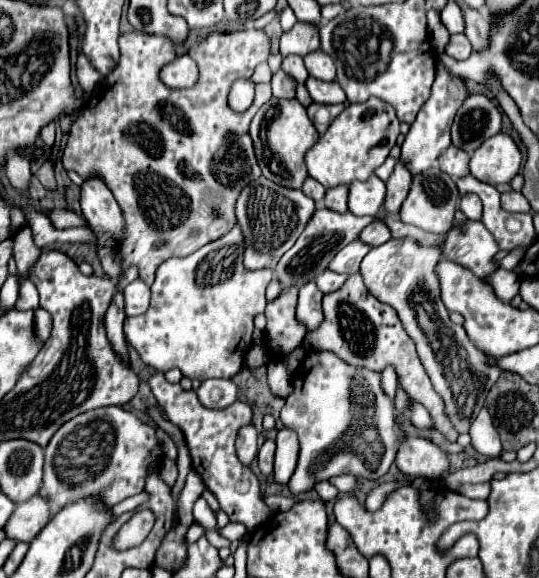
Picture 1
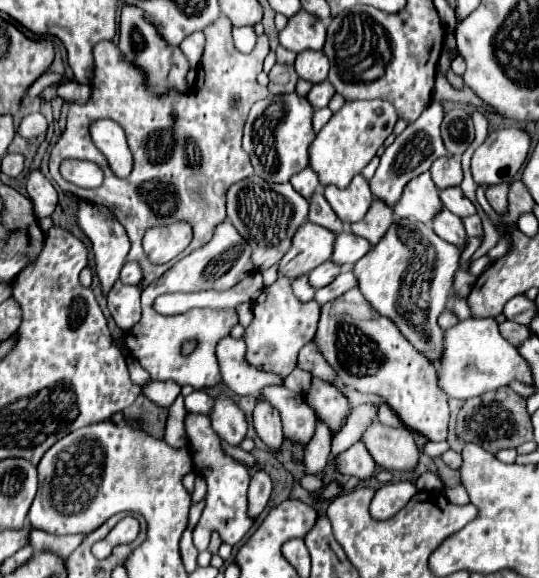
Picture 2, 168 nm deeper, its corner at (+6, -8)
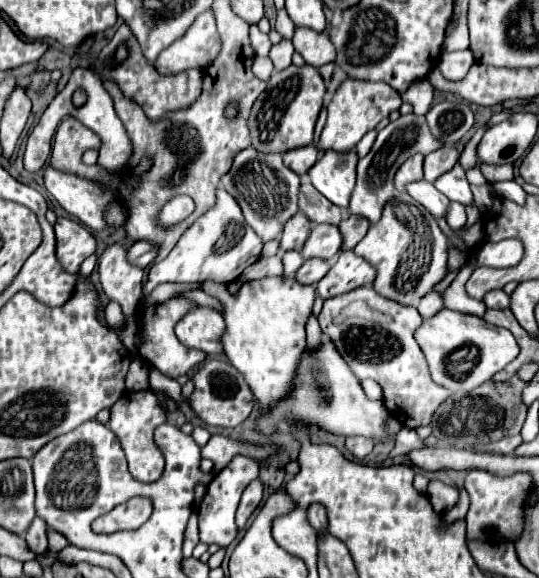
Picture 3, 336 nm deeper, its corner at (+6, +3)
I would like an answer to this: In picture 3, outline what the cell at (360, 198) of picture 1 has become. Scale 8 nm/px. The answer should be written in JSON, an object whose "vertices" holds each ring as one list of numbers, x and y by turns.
{"vertices":[[325,152,307,174,311,178,311,184,329,202,333,202,339,208,347,208,355,184,355,168,357,168,355,152,349,152,341,158,335,152]]}

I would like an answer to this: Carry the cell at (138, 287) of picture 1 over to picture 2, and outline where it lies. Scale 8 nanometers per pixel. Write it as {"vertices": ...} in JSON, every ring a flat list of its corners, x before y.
{"vertices":[[119,279,115,281,107,295,107,307,111,311,111,317,123,331,129,331,141,319,139,295,141,295,139,285,125,285]]}

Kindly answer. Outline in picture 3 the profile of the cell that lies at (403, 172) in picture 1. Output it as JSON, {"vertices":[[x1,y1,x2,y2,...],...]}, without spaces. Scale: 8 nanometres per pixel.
{"vertices":[[349,216,347,220,343,218,339,224,339,230,343,234,343,250,355,248,357,242,363,240,369,226,371,226,369,220,361,220,361,216]]}

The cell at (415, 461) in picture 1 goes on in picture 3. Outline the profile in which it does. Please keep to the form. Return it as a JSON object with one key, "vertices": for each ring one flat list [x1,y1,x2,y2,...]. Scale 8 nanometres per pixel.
{"vertices":[[325,342,319,346,317,352,305,354,301,358,293,392,259,420,257,430,265,434,275,434,279,428,277,420,301,420,317,428,325,428,331,434,363,436,371,438,373,442,387,442,391,438,387,432,389,418,391,414,383,406,383,402,367,400,359,380,351,374,349,366,339,356,333,342]]}

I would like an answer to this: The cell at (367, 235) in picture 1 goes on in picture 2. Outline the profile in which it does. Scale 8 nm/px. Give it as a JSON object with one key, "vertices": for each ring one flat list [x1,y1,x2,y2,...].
{"vertices":[[341,231,333,243,333,255,331,261,337,265,353,265,355,261,359,261,367,251,369,251,369,243,361,241,361,237,353,237,349,235,349,231]]}

